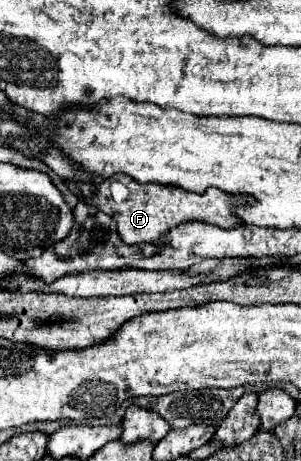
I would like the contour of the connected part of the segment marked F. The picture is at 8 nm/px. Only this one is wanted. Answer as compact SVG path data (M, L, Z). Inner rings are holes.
M117 174L115 180L129 188L129 198L125 202L115 202L111 198L111 192L109 192L111 180L101 182L93 192L93 196L83 198L83 202L109 214L117 222L117 232L125 244L141 244L141 242L157 244L159 238L169 228L187 220L199 220L221 228L231 228L239 224L239 220L233 216L235 200L227 198L227 194L223 194L221 190L207 190L207 194L201 196L201 194L187 194L187 190L175 190L175 186L139 186L137 182L131 182L131 178L121 174Z

